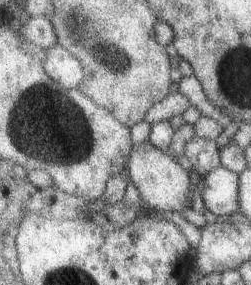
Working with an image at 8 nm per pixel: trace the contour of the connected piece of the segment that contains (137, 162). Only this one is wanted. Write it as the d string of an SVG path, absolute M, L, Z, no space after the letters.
M148 139L132 147L128 157L128 175L140 195L141 202L148 203L149 207L159 213L180 212L190 207L189 197L194 191L195 177L187 169L183 169L173 156L155 147Z

